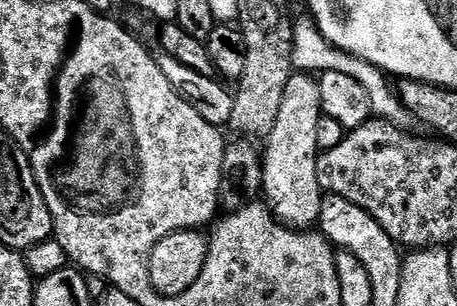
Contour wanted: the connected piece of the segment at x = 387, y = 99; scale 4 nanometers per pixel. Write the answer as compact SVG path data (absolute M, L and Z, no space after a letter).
M306 18L302 28L300 24L300 39L295 38L292 42L292 62L295 69L302 74L348 74L348 78L356 78L360 86L364 86L364 91L368 94L368 102L372 102L372 113L377 119L392 122L396 127L406 130L412 124L412 117L409 110L400 102L395 87L388 79L387 73L382 72L376 66L372 66L364 58L356 58L328 42L324 34L315 26L313 19Z

